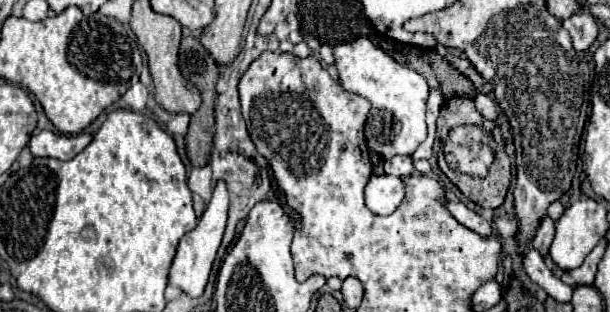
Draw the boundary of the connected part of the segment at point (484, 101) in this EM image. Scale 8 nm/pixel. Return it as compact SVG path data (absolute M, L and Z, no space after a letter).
M477 94L475 96L475 108L481 112L481 116L485 116L487 120L495 120L497 112L495 112L495 102L485 96L485 94Z

